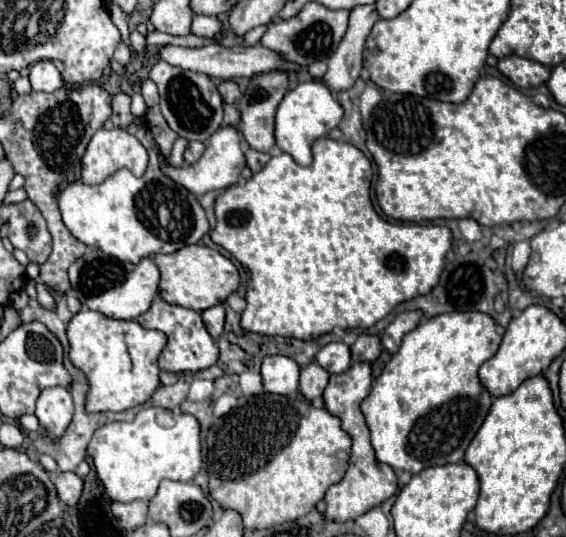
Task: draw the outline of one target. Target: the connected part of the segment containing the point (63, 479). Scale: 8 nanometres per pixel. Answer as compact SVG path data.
M61 472L55 478L55 488L63 504L75 506L83 490L83 478L77 472Z

